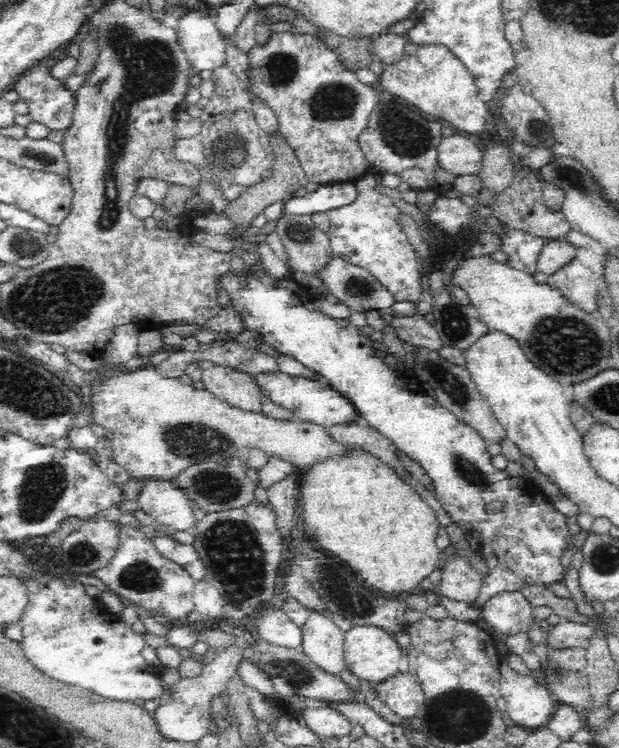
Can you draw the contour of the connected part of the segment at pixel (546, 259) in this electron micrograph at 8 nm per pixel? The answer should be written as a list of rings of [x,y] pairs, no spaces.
[[[566,240],[548,241],[541,250],[537,272],[546,275],[556,274],[571,260],[576,259],[576,254],[578,254],[578,248]]]

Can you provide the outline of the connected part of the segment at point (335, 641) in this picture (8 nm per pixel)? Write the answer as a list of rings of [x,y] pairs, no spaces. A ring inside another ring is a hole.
[[[314,610],[301,629],[302,650],[308,658],[326,672],[341,674],[345,668],[345,632],[334,623],[334,618],[327,611]]]

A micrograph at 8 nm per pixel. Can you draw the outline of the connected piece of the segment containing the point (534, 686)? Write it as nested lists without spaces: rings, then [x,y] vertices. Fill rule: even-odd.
[[[501,655],[500,674],[499,687],[507,705],[505,716],[509,723],[525,727],[527,730],[546,727],[559,705],[546,686],[540,684],[534,677],[522,675],[510,668],[506,662],[506,655]]]

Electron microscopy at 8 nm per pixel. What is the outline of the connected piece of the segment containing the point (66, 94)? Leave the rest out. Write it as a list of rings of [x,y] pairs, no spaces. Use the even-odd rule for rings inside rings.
[[[45,57],[36,63],[29,65],[17,78],[12,81],[11,88],[15,89],[20,98],[28,106],[30,118],[34,122],[40,122],[50,130],[67,130],[72,126],[75,111],[75,92],[71,92],[64,86],[63,79],[52,76],[51,68],[60,62],[62,58]]]

